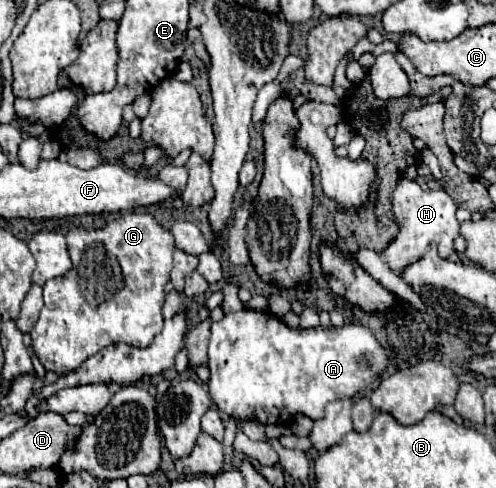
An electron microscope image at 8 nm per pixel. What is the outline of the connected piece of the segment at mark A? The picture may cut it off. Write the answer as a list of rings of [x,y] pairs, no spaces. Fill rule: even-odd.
[[[243,308],[225,314],[223,320],[213,322],[209,342],[209,394],[217,408],[235,420],[257,420],[261,424],[289,426],[299,414],[319,420],[325,404],[339,398],[353,398],[365,390],[389,366],[389,354],[377,342],[375,334],[363,324],[343,324],[341,328],[291,328],[271,312],[257,312]]]

